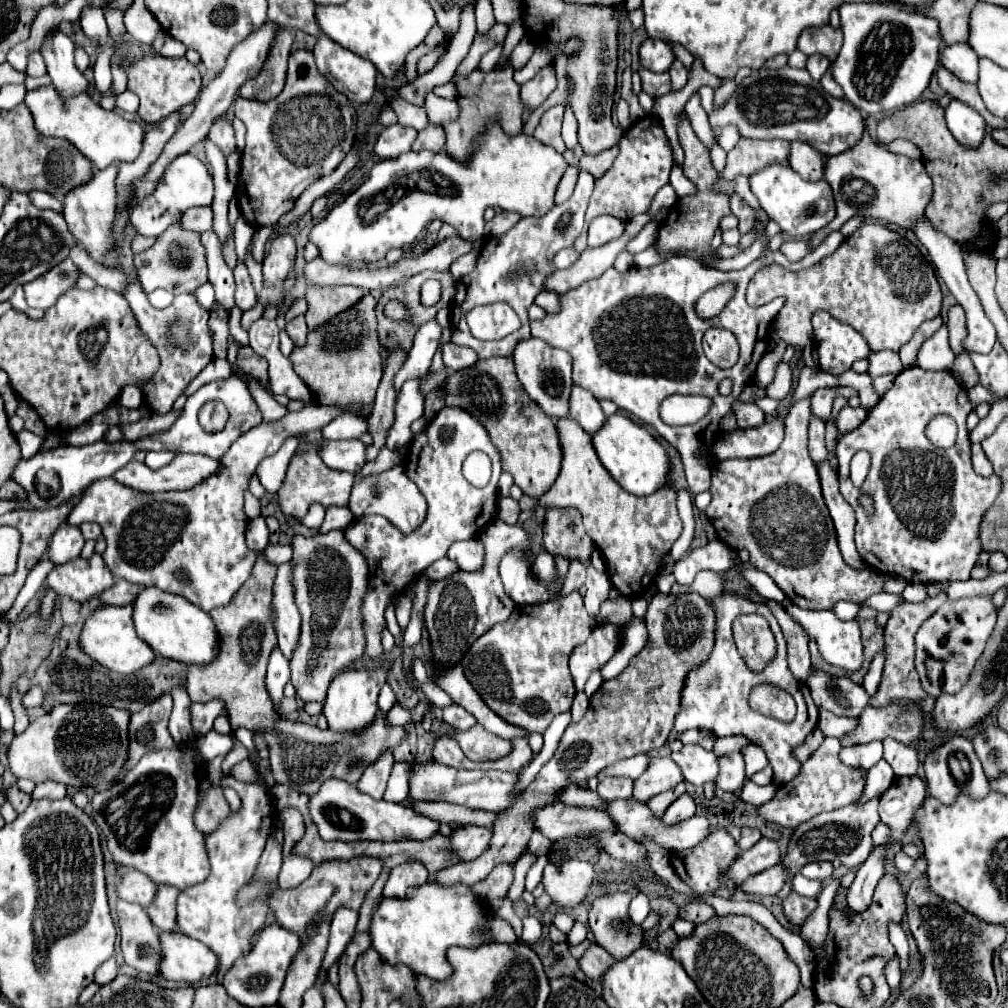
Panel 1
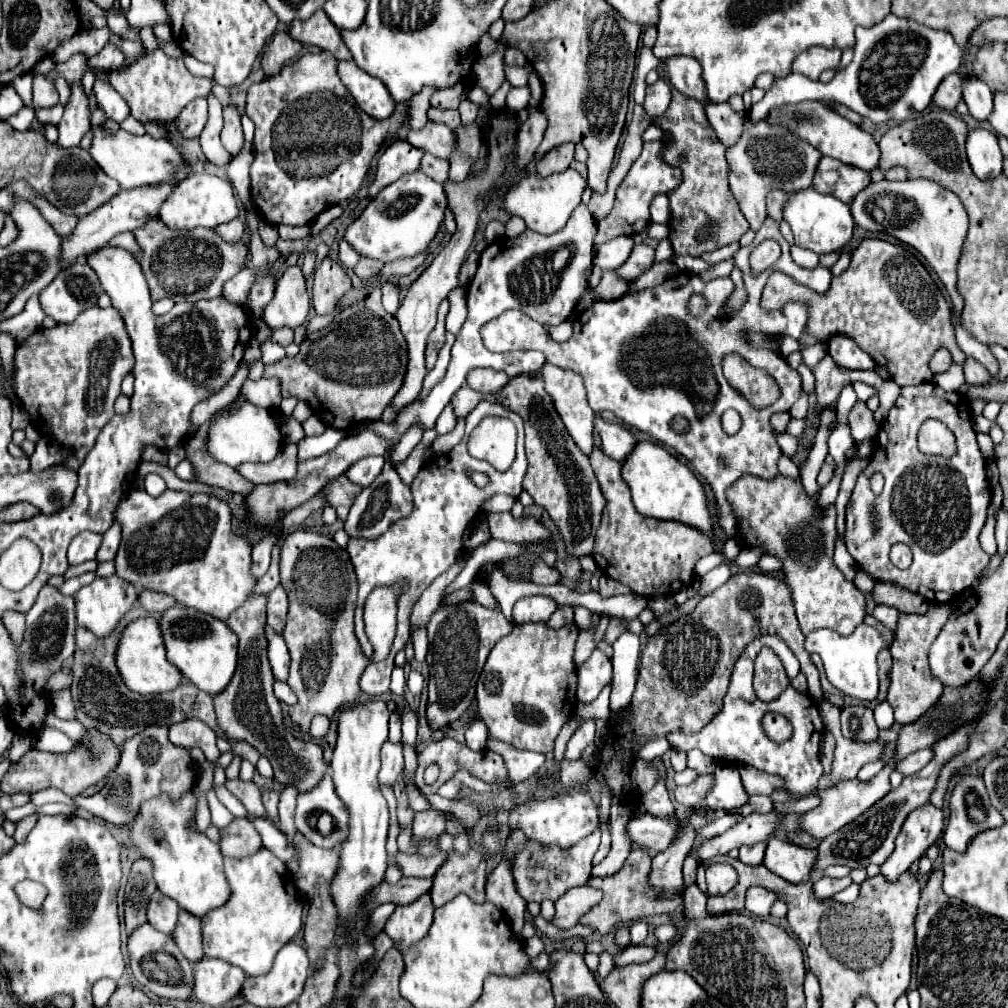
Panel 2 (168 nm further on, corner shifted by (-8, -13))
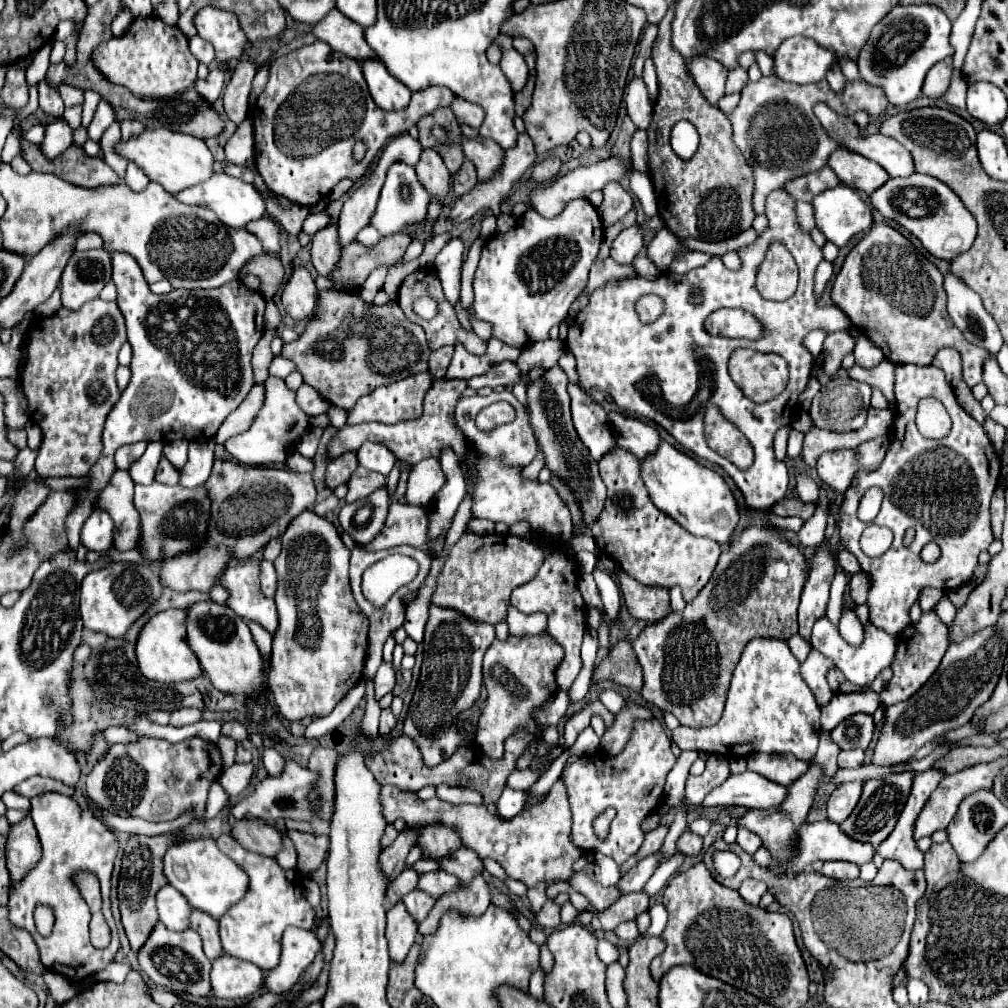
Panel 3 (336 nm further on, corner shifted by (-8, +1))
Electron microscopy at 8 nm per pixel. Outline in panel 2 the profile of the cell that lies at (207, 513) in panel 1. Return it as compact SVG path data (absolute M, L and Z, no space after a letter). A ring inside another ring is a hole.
M131 490L119 502L115 518L121 522L123 540L115 558L117 574L137 588L149 588L173 596L179 604L191 606L199 612L211 614L219 620L227 620L235 608L239 608L247 594L255 586L251 576L251 544L245 538L233 536L233 526L237 524L229 506L211 494L189 494L165 490L161 496L153 498L145 490Z

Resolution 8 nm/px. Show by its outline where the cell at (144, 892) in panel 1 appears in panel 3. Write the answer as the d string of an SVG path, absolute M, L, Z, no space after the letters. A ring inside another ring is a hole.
M167 884L157 892L157 910L159 910L159 920L169 930L179 932L179 930L189 928L191 906L183 898L183 894L179 894L173 886Z

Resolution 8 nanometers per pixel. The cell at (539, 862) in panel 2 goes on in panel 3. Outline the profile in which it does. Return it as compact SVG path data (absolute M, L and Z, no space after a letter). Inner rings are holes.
M557 782L541 802L523 808L523 812L511 820L491 814L483 804L455 806L439 798L421 800L415 792L401 790L397 786L383 786L381 802L387 822L403 818L409 826L449 826L459 834L463 846L475 850L481 858L497 860L509 878L519 880L529 888L543 882L569 882L575 874L573 864L583 854L571 840L571 812L567 808L567 796L561 782Z

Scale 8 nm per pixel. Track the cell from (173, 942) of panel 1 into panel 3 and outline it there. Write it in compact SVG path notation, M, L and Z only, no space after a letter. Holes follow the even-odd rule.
M221 954L213 960L211 992L217 998L245 998L263 984L263 970L251 962Z

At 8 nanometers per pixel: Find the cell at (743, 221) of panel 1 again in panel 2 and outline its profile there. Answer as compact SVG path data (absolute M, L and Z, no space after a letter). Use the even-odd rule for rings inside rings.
M745 114L745 128L739 140L731 148L727 148L727 162L731 192L735 194L743 216L751 224L751 230L757 232L767 218L767 194L775 188L809 188L813 184L813 174L821 158L823 154L817 148L789 132L789 128L771 126L767 124L767 120L751 122L749 114Z

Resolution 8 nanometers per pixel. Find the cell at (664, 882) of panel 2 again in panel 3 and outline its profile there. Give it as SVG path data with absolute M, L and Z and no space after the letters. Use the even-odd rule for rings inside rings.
M659 852L649 854L647 858L643 858L635 868L631 868L621 880L619 880L619 890L623 892L637 892L643 890L643 886L647 884L647 880L653 876L653 872L657 870L657 866L661 864L659 860Z

